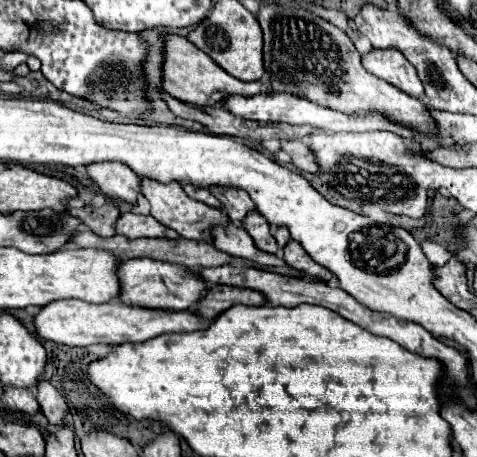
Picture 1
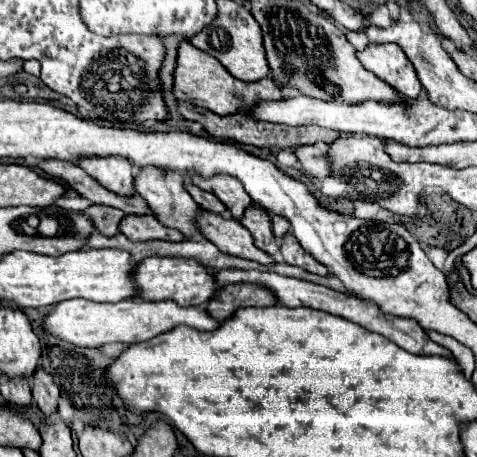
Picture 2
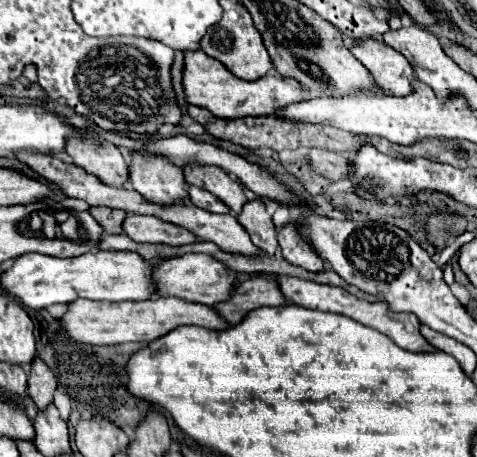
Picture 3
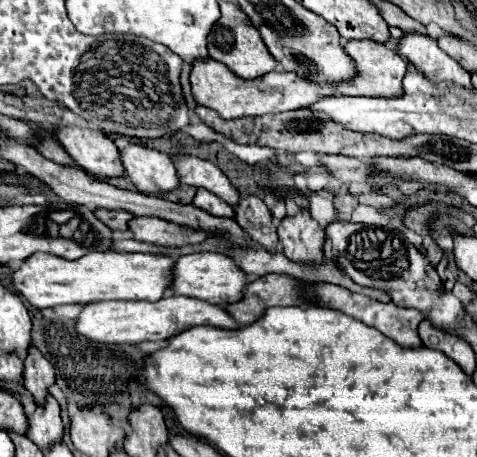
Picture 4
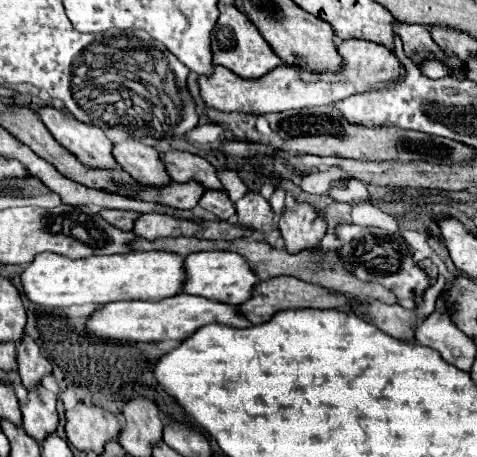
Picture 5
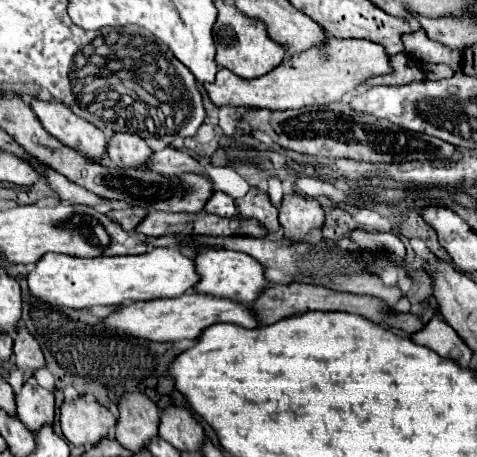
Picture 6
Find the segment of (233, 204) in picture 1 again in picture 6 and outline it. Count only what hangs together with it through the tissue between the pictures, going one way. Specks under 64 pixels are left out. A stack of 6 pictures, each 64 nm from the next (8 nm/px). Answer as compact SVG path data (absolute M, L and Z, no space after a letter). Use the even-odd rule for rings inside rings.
M164 148L160 152L154 152L150 168L162 176L182 176L186 172L194 172L210 180L206 168L196 158L192 158L186 150L178 150L178 148Z

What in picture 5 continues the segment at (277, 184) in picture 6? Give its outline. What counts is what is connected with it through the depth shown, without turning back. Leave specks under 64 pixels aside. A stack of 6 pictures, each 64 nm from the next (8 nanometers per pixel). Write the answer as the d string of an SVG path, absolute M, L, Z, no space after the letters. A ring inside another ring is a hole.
M282 188L274 190L274 194L270 198L270 206L276 212L276 216L282 216L282 212L284 212L284 190Z

